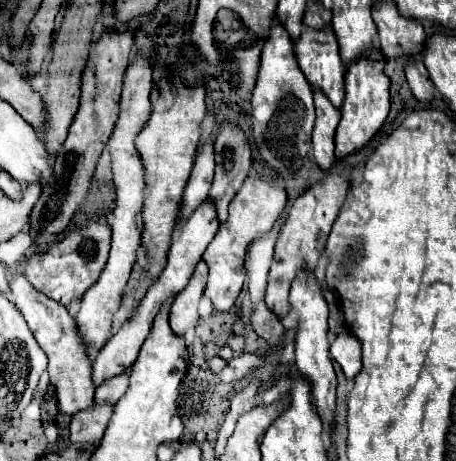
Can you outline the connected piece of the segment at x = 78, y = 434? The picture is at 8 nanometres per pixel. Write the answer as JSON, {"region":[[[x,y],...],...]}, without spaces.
{"region":[[[98,401],[92,403],[92,409],[84,409],[76,415],[72,415],[72,423],[68,427],[70,431],[70,443],[86,445],[96,443],[104,437],[104,429],[112,417],[112,405],[98,405]]]}

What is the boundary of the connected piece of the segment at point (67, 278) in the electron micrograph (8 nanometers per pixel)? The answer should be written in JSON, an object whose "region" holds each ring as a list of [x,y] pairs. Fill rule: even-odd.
{"region":[[[96,217],[90,219],[84,227],[76,227],[74,231],[70,231],[48,253],[34,255],[24,265],[24,275],[28,277],[34,289],[68,307],[72,299],[82,297],[96,283],[106,265],[108,251],[110,251],[110,225],[106,223],[104,217]]]}

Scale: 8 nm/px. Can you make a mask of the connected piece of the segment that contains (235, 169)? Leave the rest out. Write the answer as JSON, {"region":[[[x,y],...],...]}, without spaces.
{"region":[[[226,123],[222,125],[214,141],[214,155],[216,155],[214,157],[216,169],[208,199],[216,201],[216,213],[220,217],[220,223],[224,223],[228,217],[228,203],[242,187],[250,171],[252,153],[244,133],[234,125]]]}

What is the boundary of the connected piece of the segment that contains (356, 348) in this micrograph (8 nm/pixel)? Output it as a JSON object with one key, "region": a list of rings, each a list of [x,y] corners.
{"region":[[[344,331],[330,345],[332,345],[332,349],[330,349],[332,359],[336,359],[340,363],[342,371],[348,379],[354,379],[362,367],[360,341],[356,341],[356,337],[352,337],[352,333]]]}

